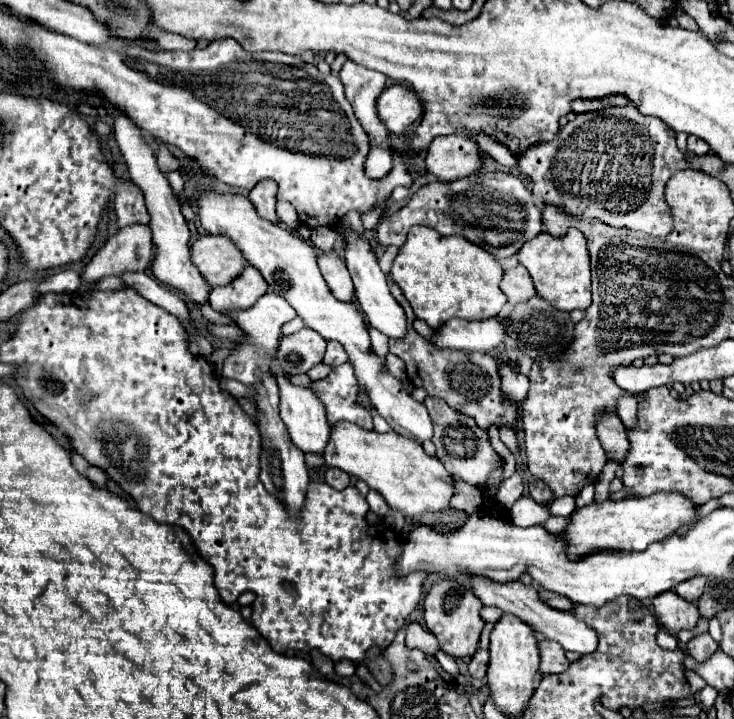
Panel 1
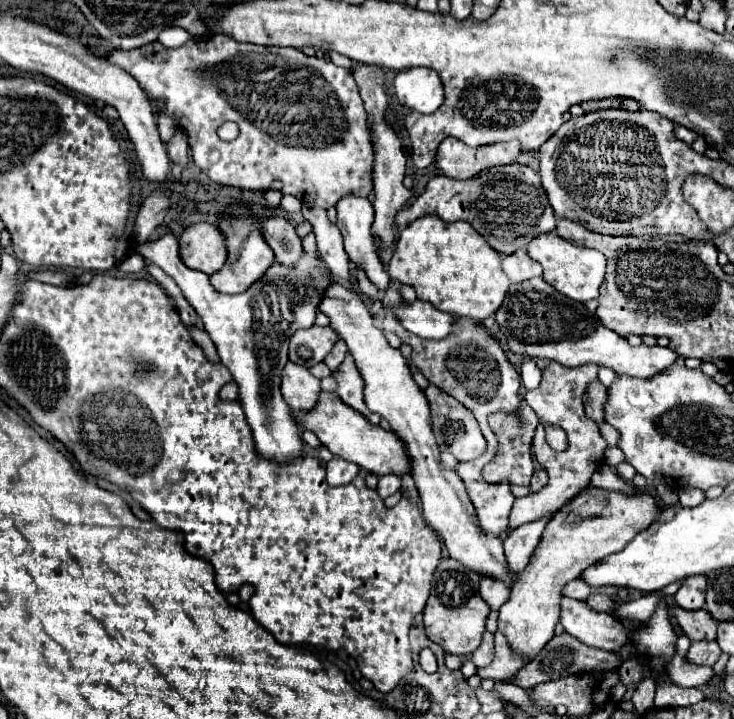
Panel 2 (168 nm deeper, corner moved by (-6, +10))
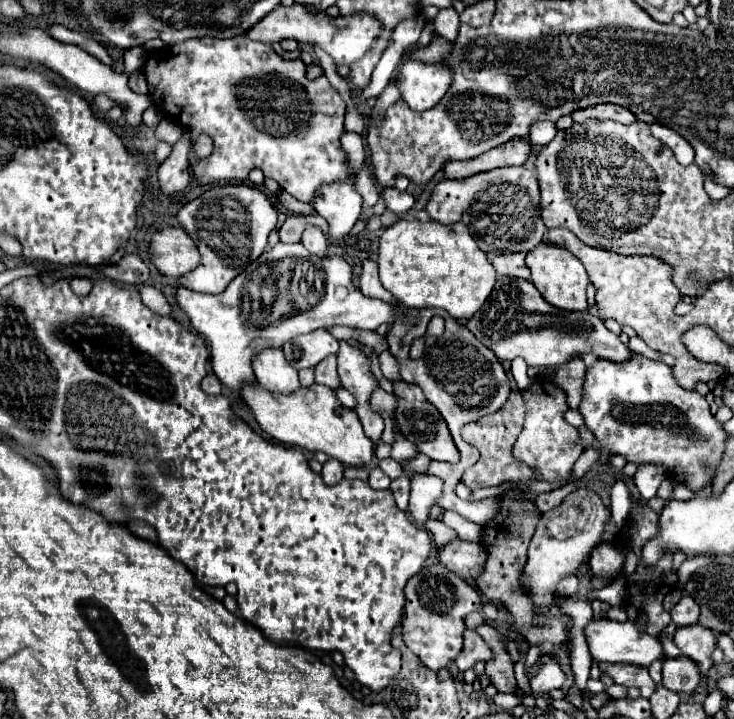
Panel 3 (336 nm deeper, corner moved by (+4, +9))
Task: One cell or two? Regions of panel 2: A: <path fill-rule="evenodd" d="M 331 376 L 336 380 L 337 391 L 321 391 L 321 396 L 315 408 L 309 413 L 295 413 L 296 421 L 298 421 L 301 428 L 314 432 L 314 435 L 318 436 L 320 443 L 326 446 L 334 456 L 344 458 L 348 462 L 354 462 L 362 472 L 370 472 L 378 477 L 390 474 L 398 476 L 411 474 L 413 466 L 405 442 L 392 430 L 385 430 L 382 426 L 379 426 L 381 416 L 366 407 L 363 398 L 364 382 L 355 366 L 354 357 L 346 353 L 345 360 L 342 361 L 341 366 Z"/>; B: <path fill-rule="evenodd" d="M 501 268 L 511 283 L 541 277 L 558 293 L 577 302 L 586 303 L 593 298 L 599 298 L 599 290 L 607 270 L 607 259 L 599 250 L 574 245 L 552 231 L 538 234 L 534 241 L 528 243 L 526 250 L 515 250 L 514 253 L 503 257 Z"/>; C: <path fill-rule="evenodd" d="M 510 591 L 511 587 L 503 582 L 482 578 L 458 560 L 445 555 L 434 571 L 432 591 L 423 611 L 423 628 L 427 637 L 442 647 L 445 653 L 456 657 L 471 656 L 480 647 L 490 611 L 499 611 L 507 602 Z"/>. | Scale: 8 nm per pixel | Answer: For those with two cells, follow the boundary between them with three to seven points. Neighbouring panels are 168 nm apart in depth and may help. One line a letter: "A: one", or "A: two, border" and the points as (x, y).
A: two, border (337, 391), (337, 395), (346, 404), (378, 425)
B: two, border (526, 250), (541, 266), (541, 276)
C: two, border (482, 578), (479, 582), (479, 594), (491, 609)

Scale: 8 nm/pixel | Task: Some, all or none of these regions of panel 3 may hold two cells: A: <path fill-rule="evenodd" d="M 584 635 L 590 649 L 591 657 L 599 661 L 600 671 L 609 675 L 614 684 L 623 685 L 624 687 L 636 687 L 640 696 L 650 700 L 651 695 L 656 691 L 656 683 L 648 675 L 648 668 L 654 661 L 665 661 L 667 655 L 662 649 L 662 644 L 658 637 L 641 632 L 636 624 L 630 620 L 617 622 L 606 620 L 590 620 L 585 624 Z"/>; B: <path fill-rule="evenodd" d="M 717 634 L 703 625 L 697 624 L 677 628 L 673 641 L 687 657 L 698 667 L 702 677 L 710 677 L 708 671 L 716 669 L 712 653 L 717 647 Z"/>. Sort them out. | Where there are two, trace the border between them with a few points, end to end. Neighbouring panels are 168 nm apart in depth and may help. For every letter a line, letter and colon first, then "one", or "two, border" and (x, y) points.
A: two, border (600, 662), (635, 664), (647, 669)
B: one

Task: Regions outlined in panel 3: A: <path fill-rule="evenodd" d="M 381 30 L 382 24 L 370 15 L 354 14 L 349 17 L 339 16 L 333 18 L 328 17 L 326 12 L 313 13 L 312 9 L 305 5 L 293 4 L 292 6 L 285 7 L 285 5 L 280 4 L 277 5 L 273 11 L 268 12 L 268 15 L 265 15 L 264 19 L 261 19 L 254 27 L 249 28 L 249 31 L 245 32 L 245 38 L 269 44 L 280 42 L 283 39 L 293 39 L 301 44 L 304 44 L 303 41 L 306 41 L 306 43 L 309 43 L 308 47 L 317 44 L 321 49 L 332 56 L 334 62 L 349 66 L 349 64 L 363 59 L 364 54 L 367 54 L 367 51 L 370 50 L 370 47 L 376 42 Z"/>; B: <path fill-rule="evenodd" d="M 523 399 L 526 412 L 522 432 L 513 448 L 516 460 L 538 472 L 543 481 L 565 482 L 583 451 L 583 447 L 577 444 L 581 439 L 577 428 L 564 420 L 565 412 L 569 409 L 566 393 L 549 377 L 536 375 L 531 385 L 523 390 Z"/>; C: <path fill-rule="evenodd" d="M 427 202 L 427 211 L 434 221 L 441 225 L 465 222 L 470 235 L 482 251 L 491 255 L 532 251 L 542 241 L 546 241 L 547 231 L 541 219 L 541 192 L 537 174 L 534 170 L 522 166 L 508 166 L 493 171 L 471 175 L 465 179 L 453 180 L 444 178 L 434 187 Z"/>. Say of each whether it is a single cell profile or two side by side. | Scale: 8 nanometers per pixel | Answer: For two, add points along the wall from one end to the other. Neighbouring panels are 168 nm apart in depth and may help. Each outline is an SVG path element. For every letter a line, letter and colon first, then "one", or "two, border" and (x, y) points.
A: one
B: one
C: one

